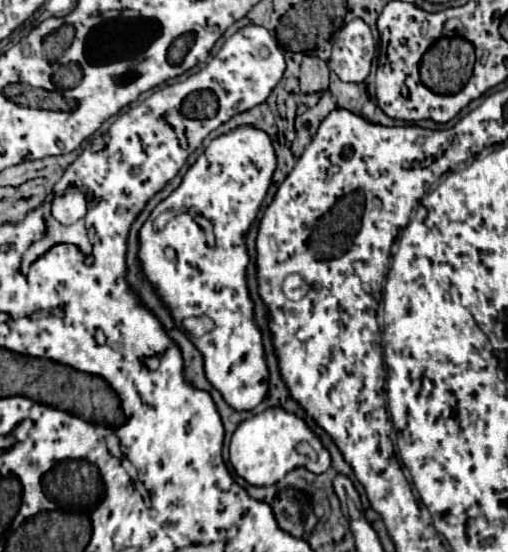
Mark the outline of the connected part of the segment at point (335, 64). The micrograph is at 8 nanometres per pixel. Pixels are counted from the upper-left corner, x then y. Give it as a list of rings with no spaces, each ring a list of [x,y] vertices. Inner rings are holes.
[[[355,18],[333,37],[329,68],[343,82],[363,82],[376,54],[377,44],[370,27]]]

